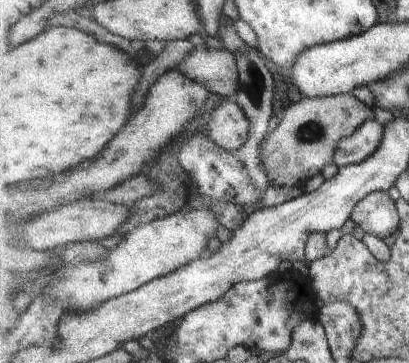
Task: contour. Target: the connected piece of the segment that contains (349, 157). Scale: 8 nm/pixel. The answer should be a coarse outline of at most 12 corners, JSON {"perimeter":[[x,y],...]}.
{"perimeter":[[366,121],[339,142],[338,168],[369,159],[382,146],[385,127]]}

